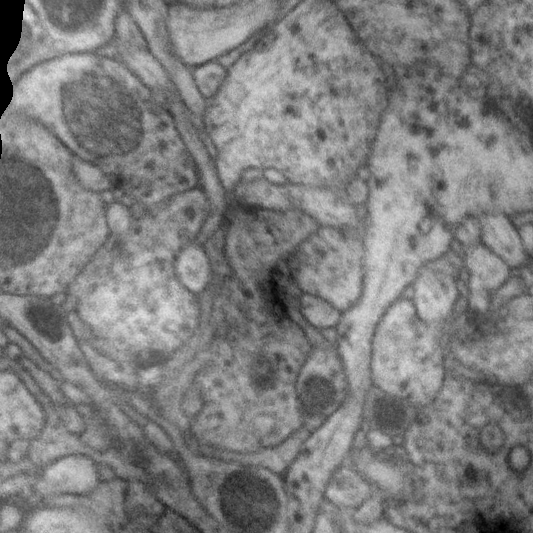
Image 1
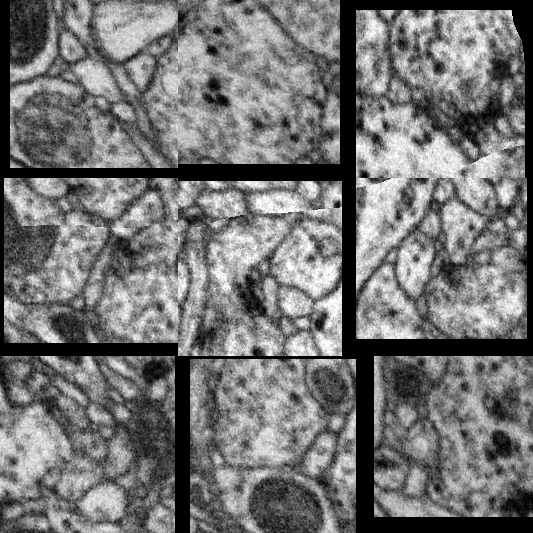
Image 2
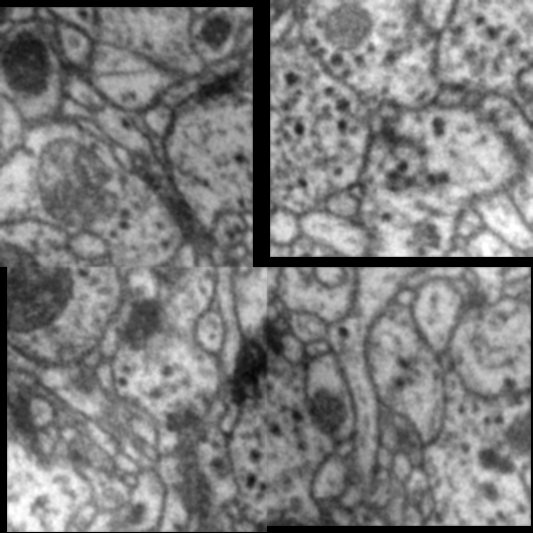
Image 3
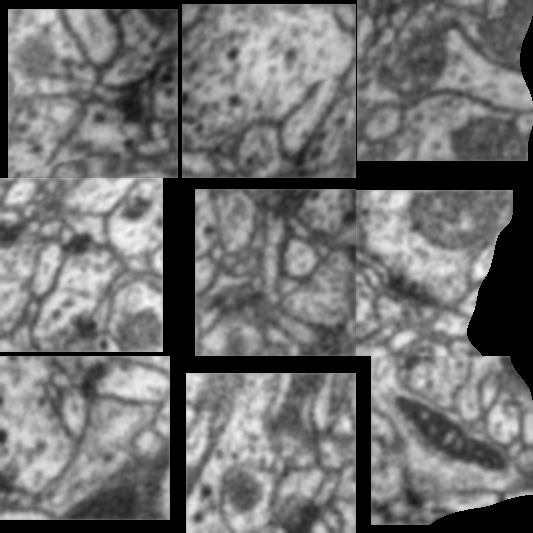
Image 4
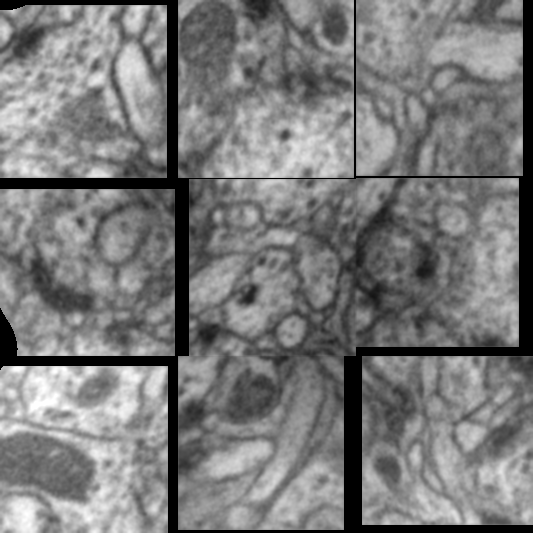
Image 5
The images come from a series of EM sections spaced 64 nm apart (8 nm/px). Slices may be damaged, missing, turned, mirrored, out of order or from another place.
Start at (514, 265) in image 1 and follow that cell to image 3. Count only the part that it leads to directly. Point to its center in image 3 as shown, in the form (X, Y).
(499, 212)

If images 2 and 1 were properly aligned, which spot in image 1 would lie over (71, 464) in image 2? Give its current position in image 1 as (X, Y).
(42, 432)

